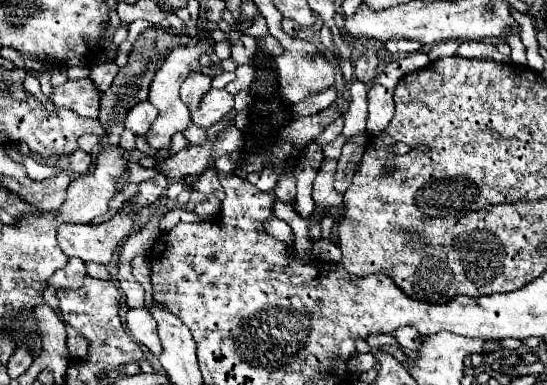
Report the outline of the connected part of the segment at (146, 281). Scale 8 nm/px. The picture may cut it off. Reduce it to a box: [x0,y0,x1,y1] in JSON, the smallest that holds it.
[132,256,153,311]

